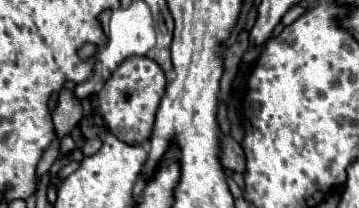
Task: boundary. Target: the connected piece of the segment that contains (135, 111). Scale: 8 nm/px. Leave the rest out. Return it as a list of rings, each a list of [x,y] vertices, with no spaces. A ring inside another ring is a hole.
[[[129,57],[125,59],[105,81],[103,89],[93,97],[91,101],[91,113],[103,125],[119,139],[125,141],[127,145],[141,145],[149,139],[153,121],[155,121],[155,111],[165,95],[165,73],[163,69],[149,57]]]

